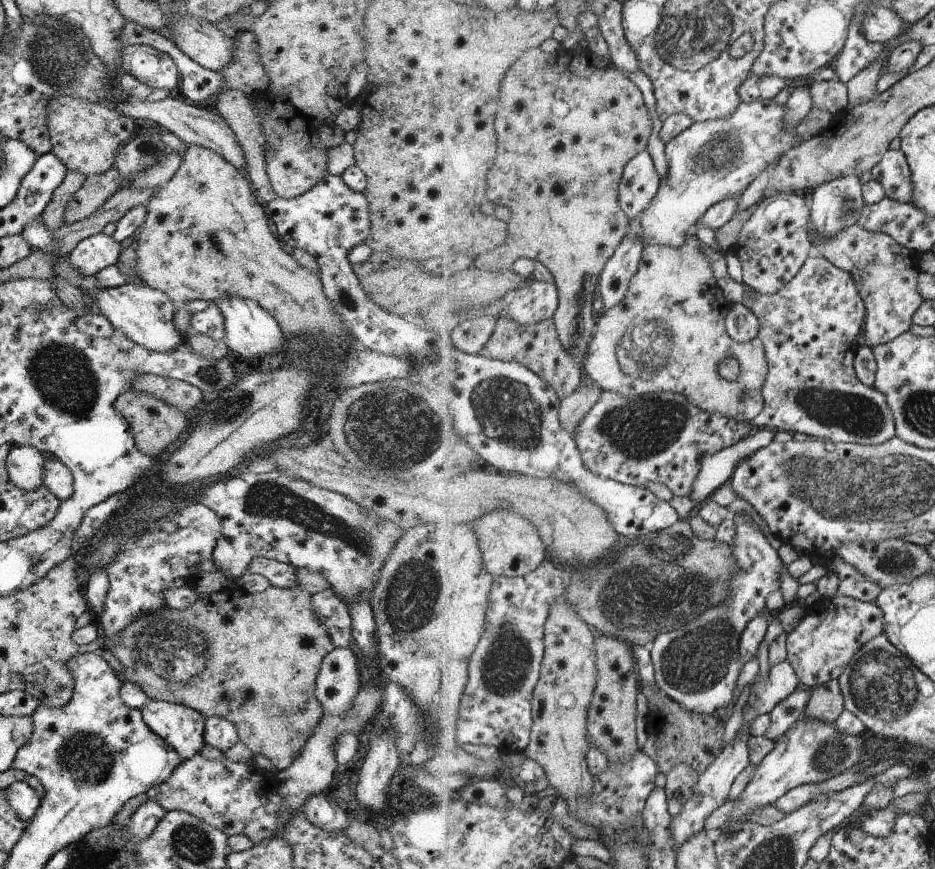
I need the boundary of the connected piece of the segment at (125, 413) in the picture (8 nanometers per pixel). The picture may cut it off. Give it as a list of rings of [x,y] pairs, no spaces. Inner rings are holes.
[[[129,389],[117,396],[112,407],[127,421],[128,428],[132,432],[135,448],[141,454],[147,455],[153,460],[157,460],[160,452],[177,438],[179,432],[185,428],[188,422],[183,413],[173,406],[165,404],[151,395]]]

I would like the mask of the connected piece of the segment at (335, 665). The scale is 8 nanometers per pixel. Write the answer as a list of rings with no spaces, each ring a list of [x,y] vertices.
[[[334,647],[321,661],[314,695],[325,715],[338,715],[350,709],[351,699],[361,687],[357,654],[351,648]]]

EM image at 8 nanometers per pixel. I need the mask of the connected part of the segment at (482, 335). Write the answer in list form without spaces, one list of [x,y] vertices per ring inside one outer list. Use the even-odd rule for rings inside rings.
[[[490,315],[471,318],[457,326],[448,341],[466,353],[479,353],[496,331],[497,322],[498,318]]]

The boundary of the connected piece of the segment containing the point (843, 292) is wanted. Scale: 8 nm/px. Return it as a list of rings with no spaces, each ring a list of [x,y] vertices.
[[[703,244],[705,251],[713,261],[716,279],[731,302],[748,306],[761,321],[759,338],[765,343],[769,361],[769,374],[764,389],[764,409],[752,424],[759,429],[801,432],[808,437],[828,439],[834,443],[857,443],[860,445],[880,445],[898,436],[896,418],[888,399],[877,387],[864,385],[857,376],[854,360],[860,347],[860,334],[864,330],[868,303],[856,287],[854,276],[835,266],[829,259],[812,254],[799,274],[774,295],[762,295],[754,291],[745,282],[737,282],[728,273],[725,254],[714,251]]]

